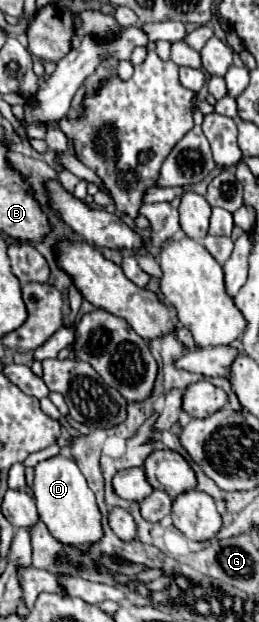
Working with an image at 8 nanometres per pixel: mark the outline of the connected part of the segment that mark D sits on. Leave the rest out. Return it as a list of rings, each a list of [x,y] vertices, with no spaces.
[[[54,455],[46,461],[40,461],[34,467],[34,499],[38,505],[40,519],[46,523],[48,531],[62,543],[88,549],[94,541],[102,537],[102,525],[100,525],[100,511],[94,499],[94,493],[90,491],[86,477],[78,469],[76,461],[72,457]]]

